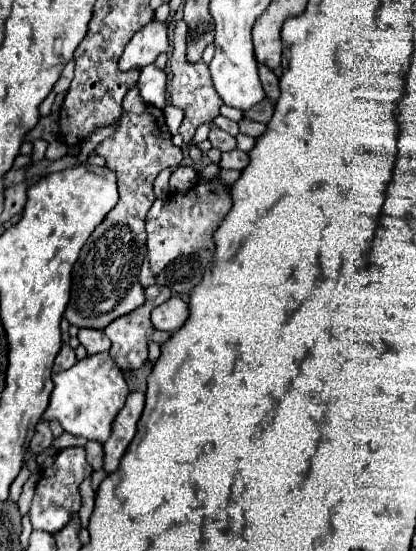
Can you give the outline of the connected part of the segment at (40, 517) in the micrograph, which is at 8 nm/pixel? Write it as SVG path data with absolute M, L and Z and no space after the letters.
M70 447L62 449L54 463L50 467L44 467L40 473L40 481L36 485L36 493L32 499L32 509L30 509L30 521L32 527L38 531L46 531L54 535L56 531L62 531L72 517L80 511L80 493L78 485L86 475L92 473L92 467L86 461L86 449L84 447Z

